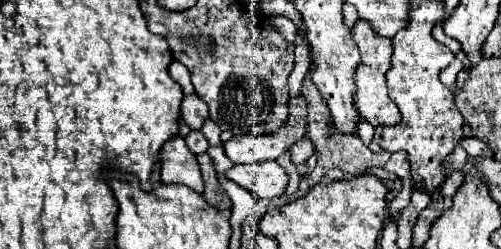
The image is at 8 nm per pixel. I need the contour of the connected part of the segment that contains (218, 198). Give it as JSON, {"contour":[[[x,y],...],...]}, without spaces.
{"contour":[[[199,154],[197,156],[199,166],[201,166],[201,174],[205,180],[205,190],[203,190],[203,198],[213,204],[215,208],[231,208],[229,196],[225,190],[221,190],[219,178],[217,178],[217,170],[213,164],[213,158],[209,154]]]}

